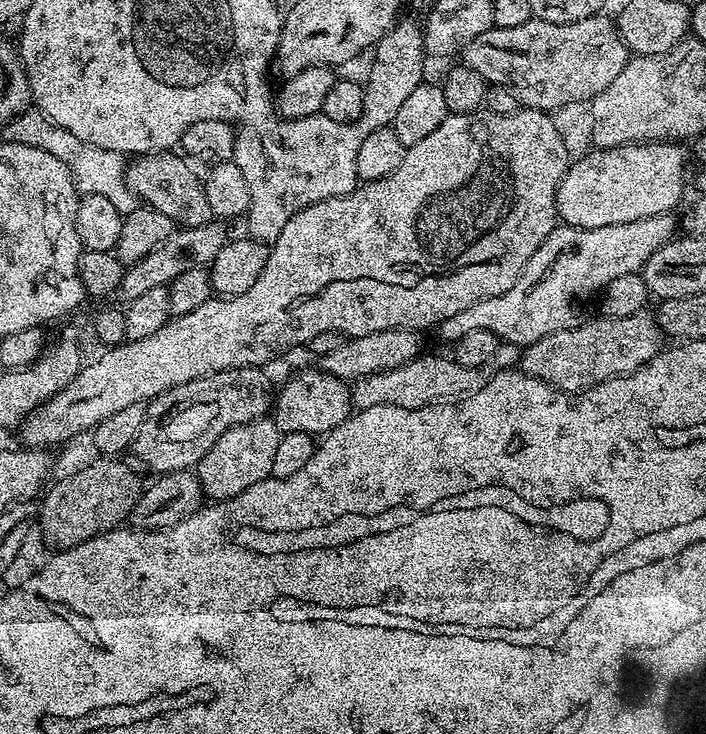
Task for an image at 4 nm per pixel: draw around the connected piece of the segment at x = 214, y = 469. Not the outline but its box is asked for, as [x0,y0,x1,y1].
[194,418,282,501]

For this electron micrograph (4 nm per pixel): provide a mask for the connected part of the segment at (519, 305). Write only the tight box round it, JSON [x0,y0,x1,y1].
[438,212,678,346]

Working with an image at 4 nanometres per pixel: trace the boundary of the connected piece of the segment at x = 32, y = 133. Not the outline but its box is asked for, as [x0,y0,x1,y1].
[2,110,138,214]

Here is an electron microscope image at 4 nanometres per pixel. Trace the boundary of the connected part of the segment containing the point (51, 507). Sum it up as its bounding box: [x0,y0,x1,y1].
[38,458,142,549]

